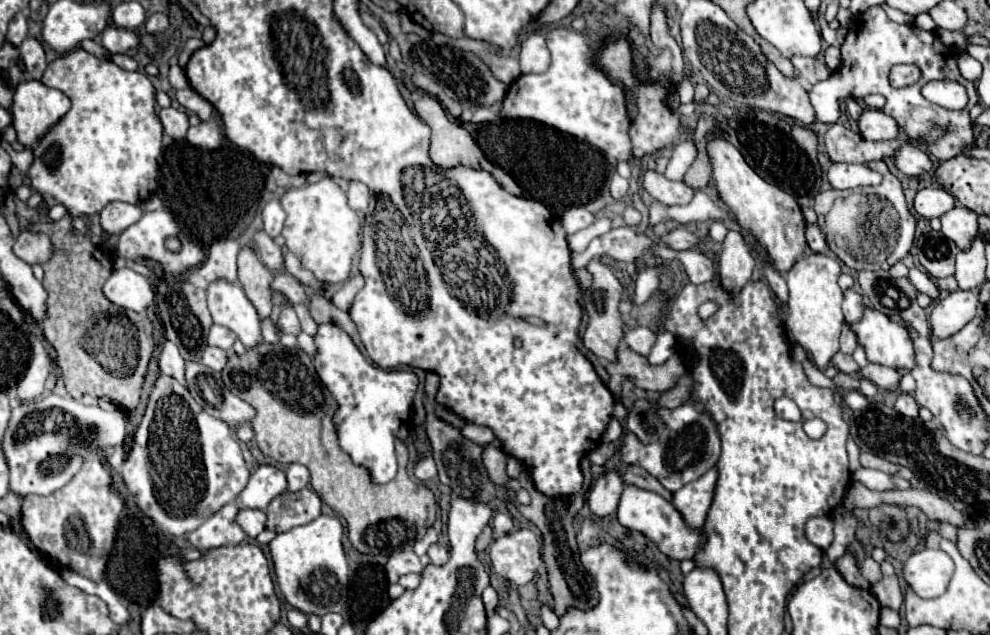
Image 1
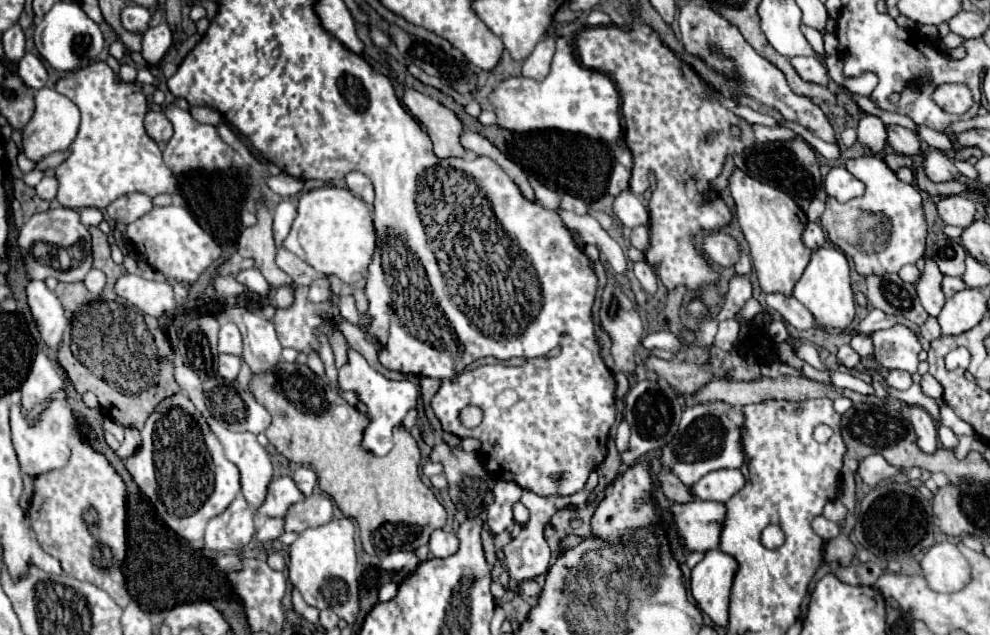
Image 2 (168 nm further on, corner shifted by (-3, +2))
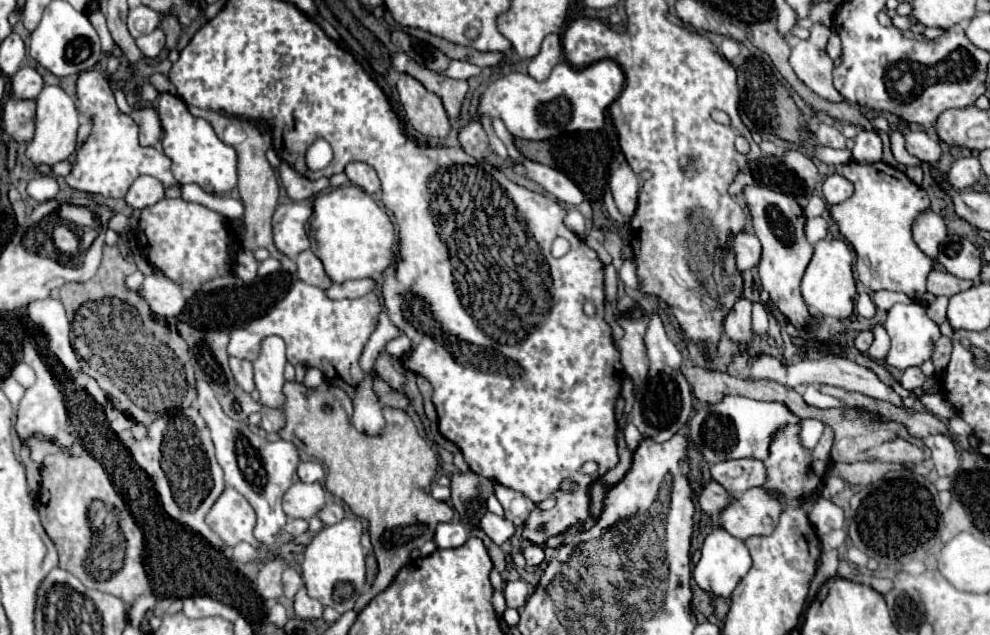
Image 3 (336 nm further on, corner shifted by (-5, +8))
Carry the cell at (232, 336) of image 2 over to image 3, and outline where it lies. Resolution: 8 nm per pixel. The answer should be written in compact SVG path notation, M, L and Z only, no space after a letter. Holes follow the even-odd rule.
M297 281L287 297L279 301L267 315L253 319L251 323L243 327L235 327L231 331L231 341L227 347L227 353L237 359L253 361L259 353L259 343L265 335L279 335L285 339L287 345L287 357L289 363L305 363L307 367L319 367L327 381L335 387L341 387L347 391L347 395L353 399L353 423L359 431L365 431L369 435L381 433L385 419L381 413L381 405L375 399L375 393L371 389L373 375L365 375L359 367L359 355L363 351L365 341L375 329L375 321L379 317L379 299L375 293L367 293L359 299L339 299L333 301L325 295L323 289L307 285L303 281Z

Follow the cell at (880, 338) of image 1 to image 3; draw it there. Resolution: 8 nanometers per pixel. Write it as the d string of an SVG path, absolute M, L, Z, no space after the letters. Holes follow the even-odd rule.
M911 303L911 305L893 305L889 309L887 321L885 321L885 329L891 337L891 347L889 353L885 357L885 363L889 367L897 367L897 369L907 369L913 365L921 365L923 361L927 361L931 357L933 351L933 343L939 339L939 327L937 323L933 323L927 315L925 315L925 307L921 303Z

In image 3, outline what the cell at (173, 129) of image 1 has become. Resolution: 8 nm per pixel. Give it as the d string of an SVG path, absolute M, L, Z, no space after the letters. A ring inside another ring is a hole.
M145 107L139 111L133 111L133 119L139 125L139 139L141 145L159 145L163 127L159 123L159 115L153 107Z

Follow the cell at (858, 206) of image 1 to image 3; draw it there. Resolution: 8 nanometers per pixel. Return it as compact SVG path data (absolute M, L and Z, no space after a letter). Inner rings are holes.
M877 161L843 165L843 175L853 181L855 193L851 199L831 205L829 213L837 223L841 235L853 245L857 253L857 277L871 291L889 289L903 291L911 299L921 299L925 293L925 279L933 267L929 259L913 241L915 219L929 209L927 193L915 185L899 169Z

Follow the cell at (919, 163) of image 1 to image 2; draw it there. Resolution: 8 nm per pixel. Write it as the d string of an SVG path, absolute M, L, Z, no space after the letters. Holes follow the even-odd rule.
M925 153L923 155L923 163L925 163L925 173L931 181L941 183L941 181L953 181L957 179L961 173L957 171L957 167L953 165L951 159L947 159L943 153Z

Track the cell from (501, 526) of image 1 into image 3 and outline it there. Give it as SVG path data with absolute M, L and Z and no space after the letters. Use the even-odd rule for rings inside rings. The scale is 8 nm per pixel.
M485 513L483 519L481 519L481 529L495 541L495 543L505 543L513 533L515 533L515 527L509 519L503 519L503 517L497 517L495 513Z

